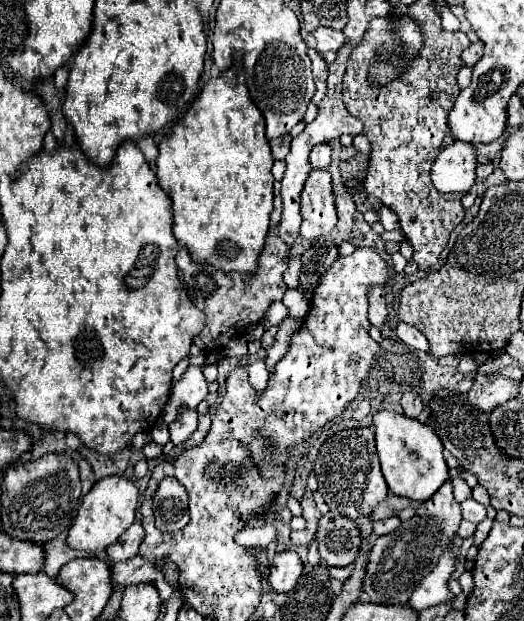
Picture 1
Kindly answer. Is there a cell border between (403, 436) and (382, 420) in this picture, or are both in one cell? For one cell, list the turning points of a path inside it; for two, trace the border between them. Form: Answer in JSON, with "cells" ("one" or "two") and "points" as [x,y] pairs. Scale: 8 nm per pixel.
{"cells":"one","points":[[392,428]]}

